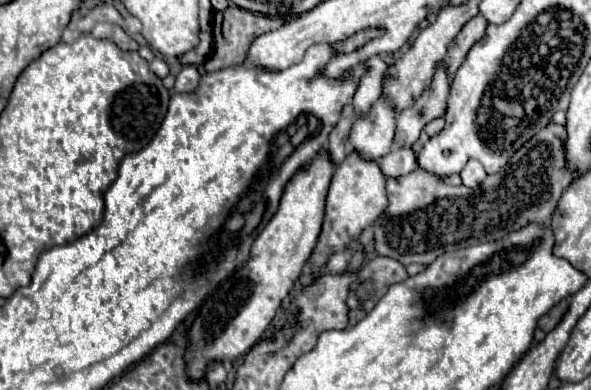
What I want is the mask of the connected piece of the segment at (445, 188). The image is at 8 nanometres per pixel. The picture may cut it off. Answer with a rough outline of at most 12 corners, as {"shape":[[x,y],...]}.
{"shape":[[549,122],[481,188],[387,178],[375,250],[401,264],[545,224],[573,182]]}

